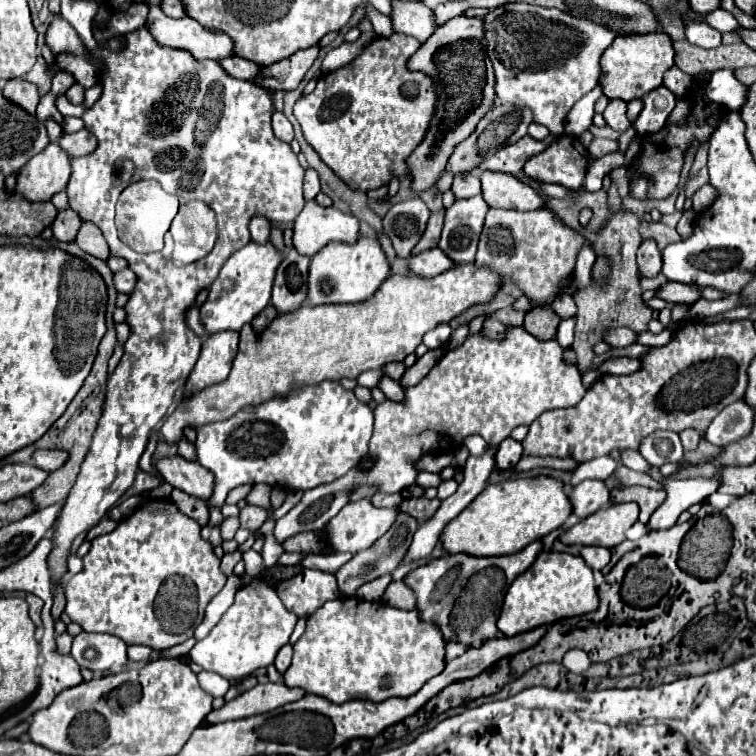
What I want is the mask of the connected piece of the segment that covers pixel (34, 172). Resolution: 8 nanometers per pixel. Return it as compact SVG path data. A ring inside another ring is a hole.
M49 144L19 170L15 190L29 202L51 200L53 194L65 190L71 176L71 158L59 144Z

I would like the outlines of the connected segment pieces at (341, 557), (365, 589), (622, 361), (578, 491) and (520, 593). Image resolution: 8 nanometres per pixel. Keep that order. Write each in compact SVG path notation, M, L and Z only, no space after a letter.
M339 552L337 554L311 554L311 556L305 556L299 564L303 568L337 572L337 568L341 568L349 558L351 558L351 554L339 554Z
M383 576L383 578L377 578L365 586L361 586L357 590L357 598L363 598L363 600L381 600L385 588L389 586L391 582L391 576Z
M613 358L601 364L599 372L601 374L631 374L637 372L641 364L637 364L637 358Z
M583 480L581 484L577 484L571 490L569 500L571 500L573 514L581 520L587 518L589 514L597 512L599 508L611 506L609 488L605 486L603 480Z
M541 552L533 568L523 572L509 586L497 628L505 636L517 636L521 632L549 626L565 618L583 616L599 608L597 586L593 580L593 570L581 560L581 556L571 556L563 552Z

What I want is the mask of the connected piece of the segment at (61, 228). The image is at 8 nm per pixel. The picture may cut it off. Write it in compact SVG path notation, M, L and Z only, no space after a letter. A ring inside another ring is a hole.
M67 208L67 210L61 210L57 214L57 220L53 222L51 230L53 230L55 240L59 240L59 242L73 242L75 236L77 236L79 226L81 226L81 218L77 216L77 212Z

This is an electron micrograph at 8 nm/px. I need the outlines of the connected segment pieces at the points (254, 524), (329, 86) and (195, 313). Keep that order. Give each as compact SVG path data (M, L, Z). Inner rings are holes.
M245 506L239 514L239 520L241 520L241 528L257 532L261 528L261 524L267 520L267 510L263 510L259 506Z
M377 36L353 62L323 74L315 90L295 104L305 140L353 190L367 192L387 186L391 178L409 176L405 160L425 138L437 106L433 78L407 70L407 60L419 46L411 36Z
M193 306L189 312L187 312L187 324L189 324L189 328L193 330L193 332L197 332L203 340L209 336L207 334L207 330L203 328L203 324L201 324L201 318L199 318L199 310Z

